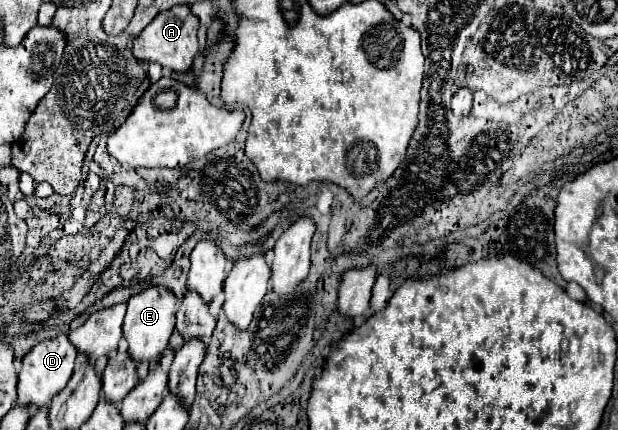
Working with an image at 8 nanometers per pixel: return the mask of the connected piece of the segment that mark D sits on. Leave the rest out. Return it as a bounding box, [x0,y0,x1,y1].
[17,333,77,407]

